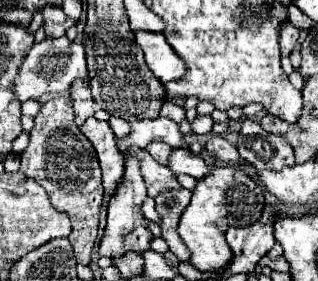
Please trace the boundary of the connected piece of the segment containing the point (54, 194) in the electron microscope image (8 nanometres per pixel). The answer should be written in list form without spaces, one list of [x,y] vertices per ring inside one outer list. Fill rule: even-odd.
[[[63,93],[51,101],[47,101],[41,113],[35,117],[35,127],[29,133],[29,145],[19,155],[21,159],[21,173],[35,179],[49,195],[51,205],[67,213],[71,219],[71,241],[75,259],[79,265],[91,263],[91,249],[97,237],[97,223],[99,223],[99,209],[103,199],[103,185],[101,185],[101,169],[97,161],[97,153],[91,141],[79,131],[75,125],[75,113],[69,105],[69,95]]]

